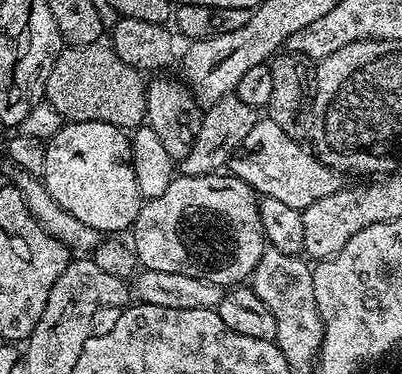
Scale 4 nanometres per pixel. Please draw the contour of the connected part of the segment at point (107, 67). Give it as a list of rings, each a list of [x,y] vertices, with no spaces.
[[[98,41],[78,47],[65,45],[55,57],[55,61],[49,65],[43,99],[60,113],[62,120],[71,123],[99,121],[112,127],[136,129],[146,122],[146,84],[142,72],[127,65],[127,61],[123,61],[123,57],[119,57],[119,53],[115,53],[108,42]]]

